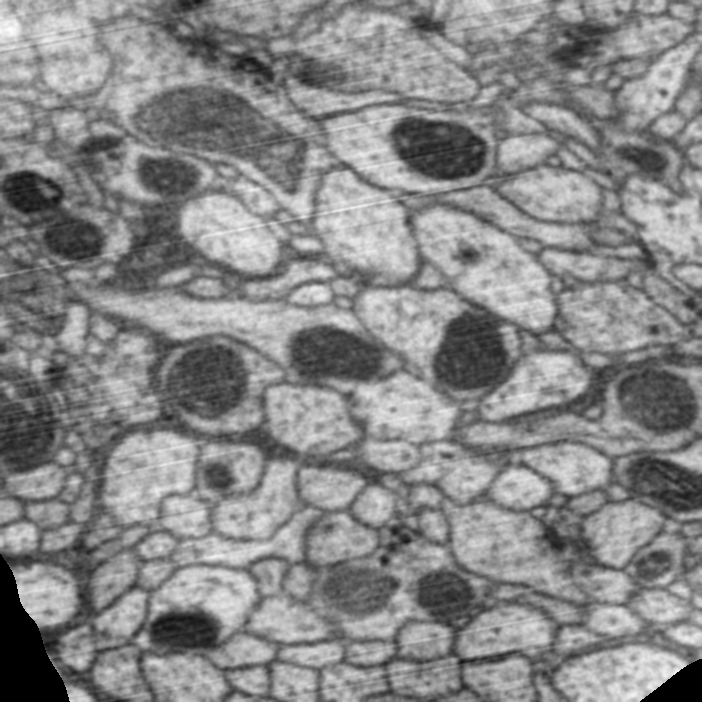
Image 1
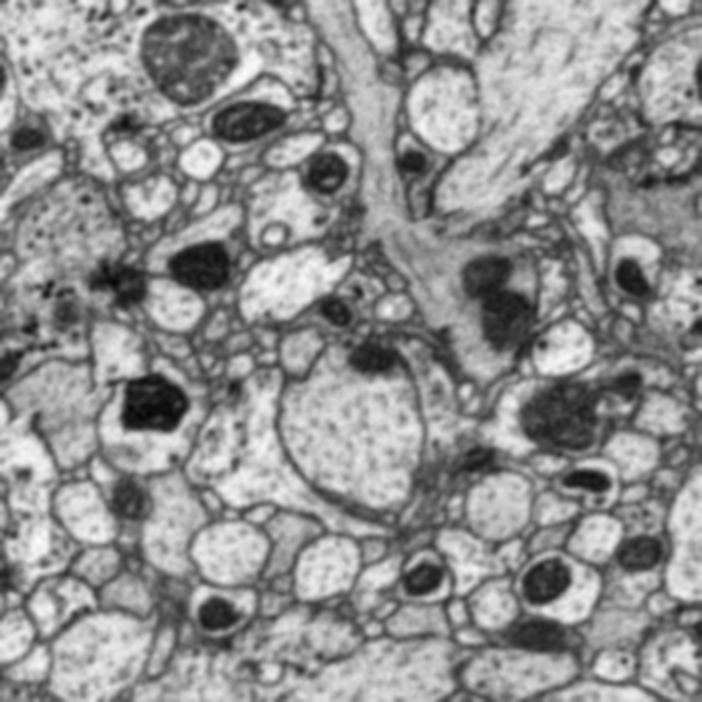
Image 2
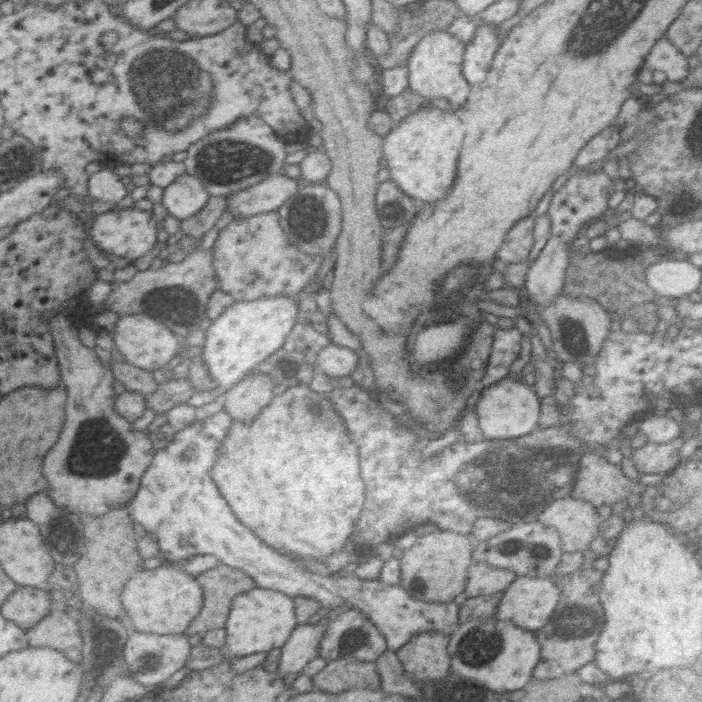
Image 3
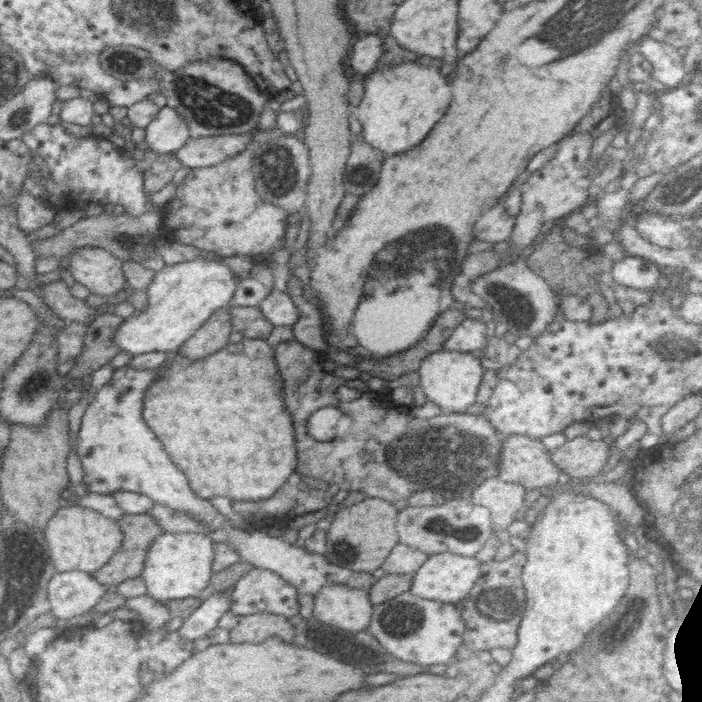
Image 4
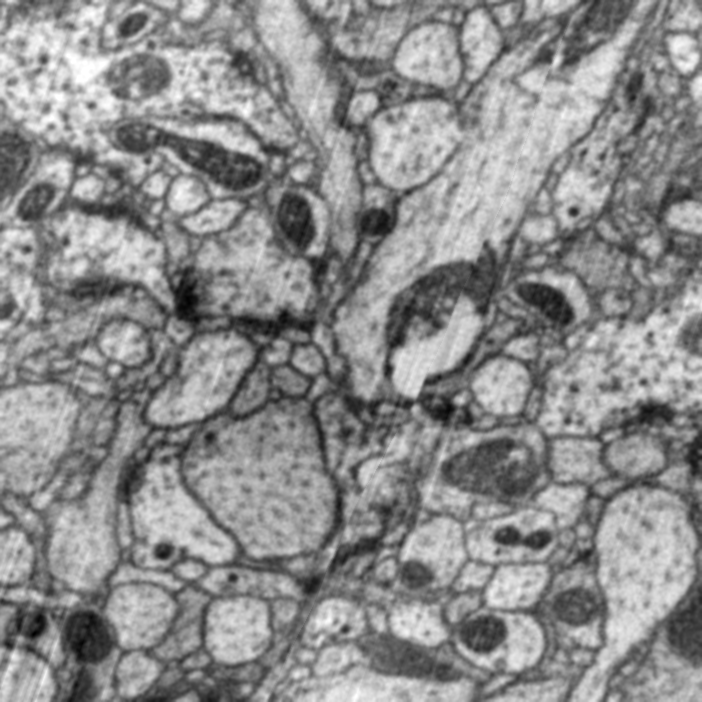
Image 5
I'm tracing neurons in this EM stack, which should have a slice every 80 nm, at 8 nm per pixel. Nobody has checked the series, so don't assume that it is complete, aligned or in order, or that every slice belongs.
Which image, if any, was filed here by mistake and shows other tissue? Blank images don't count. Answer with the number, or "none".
1

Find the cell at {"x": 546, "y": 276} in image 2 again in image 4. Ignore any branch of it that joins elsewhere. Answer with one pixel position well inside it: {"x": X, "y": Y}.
{"x": 471, "y": 334}

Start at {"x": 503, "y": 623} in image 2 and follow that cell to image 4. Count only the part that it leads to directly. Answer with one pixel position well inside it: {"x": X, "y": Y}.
{"x": 347, "y": 610}

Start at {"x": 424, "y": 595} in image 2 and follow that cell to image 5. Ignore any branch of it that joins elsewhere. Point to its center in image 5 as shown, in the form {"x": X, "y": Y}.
{"x": 337, "y": 619}

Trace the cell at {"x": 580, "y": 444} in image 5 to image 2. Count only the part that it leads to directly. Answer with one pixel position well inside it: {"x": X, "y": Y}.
{"x": 660, "y": 413}

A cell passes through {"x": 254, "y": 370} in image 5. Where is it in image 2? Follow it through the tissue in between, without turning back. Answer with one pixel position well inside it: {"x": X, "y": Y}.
{"x": 298, "y": 350}

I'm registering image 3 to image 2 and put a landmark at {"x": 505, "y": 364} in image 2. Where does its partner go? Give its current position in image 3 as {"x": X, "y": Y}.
{"x": 452, "y": 427}

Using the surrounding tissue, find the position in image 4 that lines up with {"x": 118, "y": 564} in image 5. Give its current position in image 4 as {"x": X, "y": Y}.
{"x": 60, "y": 485}

